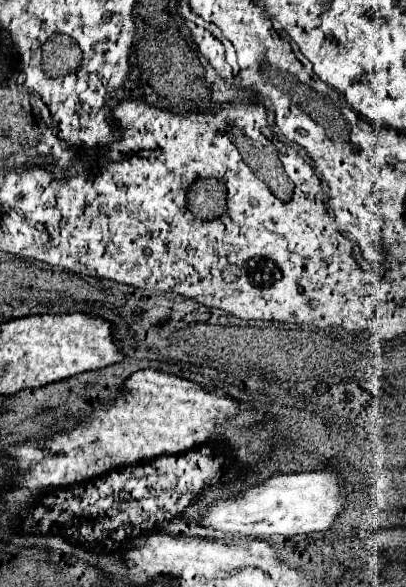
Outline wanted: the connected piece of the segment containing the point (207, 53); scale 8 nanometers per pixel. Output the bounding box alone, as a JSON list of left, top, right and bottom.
[190,25,229,79]

